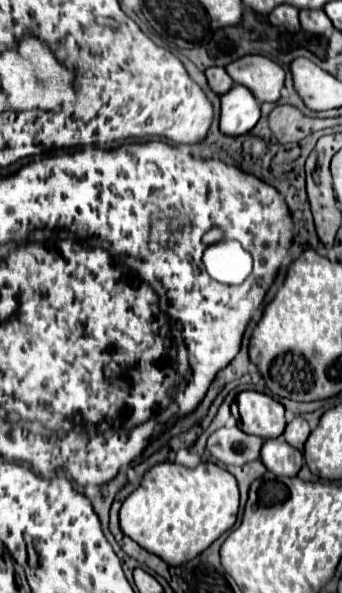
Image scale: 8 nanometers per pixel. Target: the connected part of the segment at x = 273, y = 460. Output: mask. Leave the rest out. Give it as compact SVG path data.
M283 437L269 439L261 447L263 465L281 477L295 477L303 465L303 455L285 443Z

